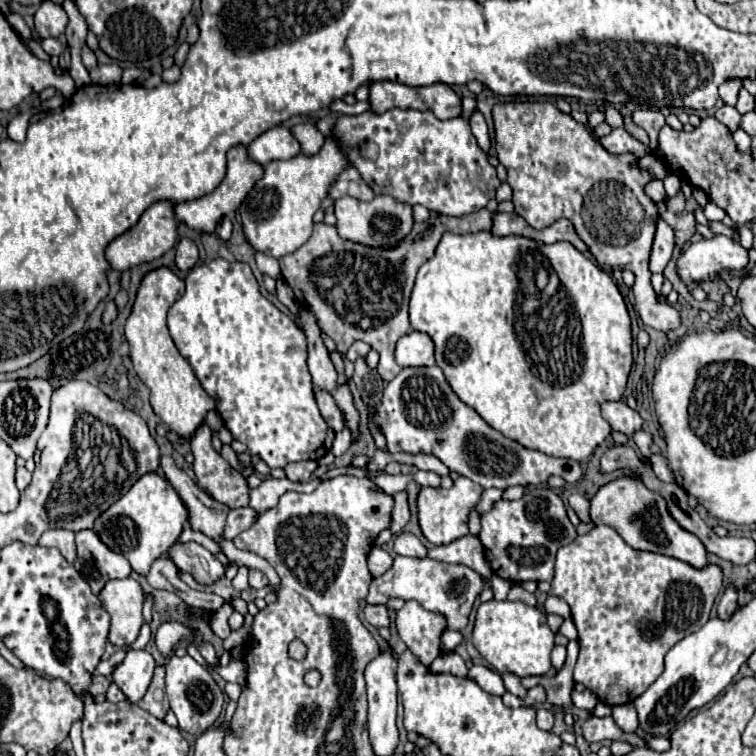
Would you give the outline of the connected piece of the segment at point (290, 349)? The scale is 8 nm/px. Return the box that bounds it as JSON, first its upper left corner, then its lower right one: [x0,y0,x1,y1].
[168,258,334,468]

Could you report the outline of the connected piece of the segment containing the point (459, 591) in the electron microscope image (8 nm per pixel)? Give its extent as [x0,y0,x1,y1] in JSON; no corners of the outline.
[366,556,486,632]

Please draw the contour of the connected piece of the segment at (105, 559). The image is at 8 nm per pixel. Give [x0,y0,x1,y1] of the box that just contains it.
[74,530,132,594]

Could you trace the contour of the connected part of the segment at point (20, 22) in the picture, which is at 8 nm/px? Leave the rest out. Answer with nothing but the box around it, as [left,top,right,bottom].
[6,14,32,38]

